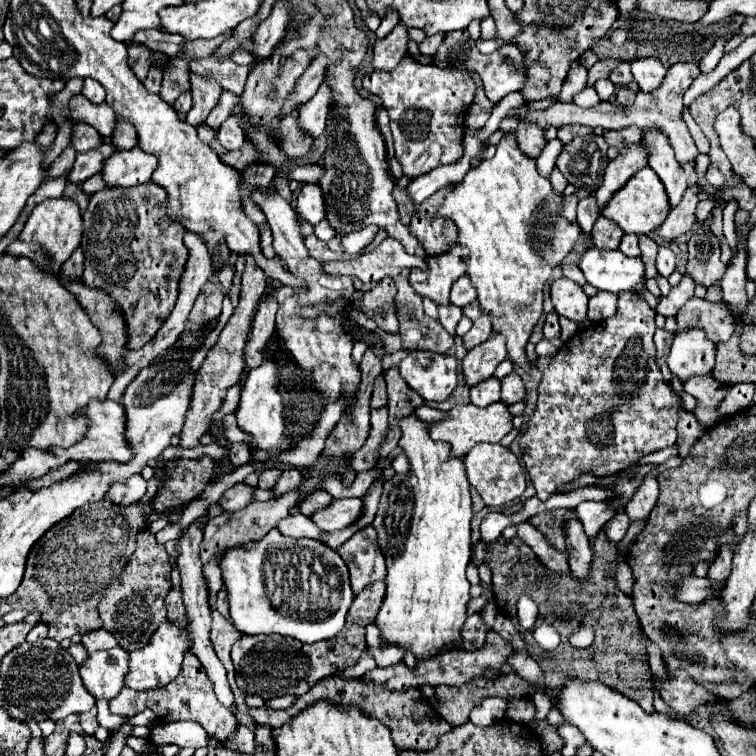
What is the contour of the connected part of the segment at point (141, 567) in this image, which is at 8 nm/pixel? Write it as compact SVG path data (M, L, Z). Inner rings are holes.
M144 528L136 536L134 554L128 558L120 576L110 582L110 586L104 592L104 598L98 604L104 628L112 632L112 636L118 640L118 646L122 646L128 652L134 652L148 644L156 628L166 620L164 598L170 588L170 556L166 554L164 546L156 542L154 534L148 528Z

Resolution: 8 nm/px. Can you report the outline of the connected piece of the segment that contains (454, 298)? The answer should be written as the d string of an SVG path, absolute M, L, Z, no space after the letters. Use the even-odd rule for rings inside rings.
M462 276L460 280L456 280L454 286L452 286L450 304L464 308L464 306L468 306L474 300L476 300L476 290L472 288L472 282L468 280L468 276Z

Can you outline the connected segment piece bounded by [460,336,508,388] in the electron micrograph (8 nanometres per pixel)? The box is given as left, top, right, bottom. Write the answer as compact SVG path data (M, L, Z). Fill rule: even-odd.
M490 336L488 342L472 348L466 358L460 362L462 368L462 376L466 386L474 386L486 378L492 376L492 372L496 370L496 366L506 360L506 348L504 348L504 340L500 340L500 336Z

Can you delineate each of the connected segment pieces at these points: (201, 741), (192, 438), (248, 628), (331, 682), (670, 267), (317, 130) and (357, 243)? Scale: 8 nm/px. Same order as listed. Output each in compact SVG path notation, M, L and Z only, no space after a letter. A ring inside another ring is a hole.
M168 722L152 728L152 740L156 744L176 744L176 746L192 746L192 748L210 748L210 738L198 722Z
M248 256L246 258L246 268L244 268L244 274L242 274L240 304L234 308L234 314L228 320L228 324L224 326L224 330L220 332L220 338L218 338L216 346L208 350L206 360L204 360L204 364L200 366L200 370L196 374L196 386L194 386L194 394L192 394L192 404L190 404L190 410L186 414L182 434L180 434L180 446L192 448L192 446L200 444L198 440L200 440L202 434L208 432L208 428L210 428L208 420L220 408L222 396L226 394L228 386L236 384L238 378L242 376L242 372L244 372L244 346L246 346L246 340L248 340L248 334L250 334L250 326L252 326L252 318L254 318L254 312L256 312L256 306L258 306L264 290L266 290L264 272L260 272L260 268L256 268L252 258Z
M276 530L268 532L268 536L258 542L250 542L244 548L232 548L224 554L220 566L230 594L230 618L242 634L280 634L304 644L314 644L330 640L344 628L344 618L354 600L348 568L340 554L328 546L310 540L308 548L320 554L322 560L320 584L314 586L314 592L310 586L294 586L294 538L280 536Z
M326 676L324 680L316 682L316 686L300 696L296 700L296 704L288 710L270 710L270 708L250 708L250 716L256 724L266 724L266 726L272 726L272 728L278 728L280 724L288 722L298 710L306 708L310 702L314 700L320 700L320 698L328 698L328 700L334 700L334 702L342 702L344 706L348 706L350 702L356 702L360 706L362 712L370 714L370 716L376 716L382 724L386 724L390 730L392 730L392 740L396 744L398 750L404 750L404 748L416 748L416 750L432 750L432 746L438 744L438 736L448 732L450 730L450 724L446 724L436 710L432 708L422 708L424 704L424 698L422 694L396 694L392 690L388 690L386 686L374 686L374 684L366 684L362 682L362 678L356 678L356 680L346 680L346 678L340 678L340 676Z
M660 246L658 248L658 256L656 256L656 268L662 276L670 276L676 270L676 256L668 246Z
M322 84L322 88L316 92L316 96L304 104L298 112L298 126L312 138L316 140L324 128L326 128L326 120L328 120L328 104L332 104L332 94L328 92L328 86Z
M368 226L368 228L364 228L364 230L358 230L358 232L352 232L352 234L348 234L348 236L342 236L342 246L344 246L344 250L346 250L348 254L358 256L358 254L364 252L366 246L374 240L376 232L378 232L376 226Z

